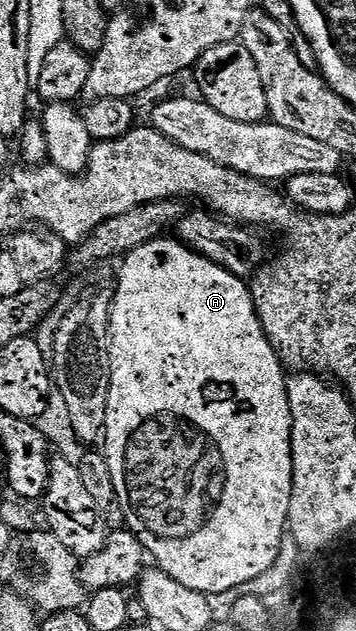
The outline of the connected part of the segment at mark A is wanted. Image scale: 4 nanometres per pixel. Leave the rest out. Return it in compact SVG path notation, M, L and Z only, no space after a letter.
M167 239L151 240L145 246L137 246L137 250L121 260L123 269L119 272L117 323L113 328L113 367L109 390L111 402L105 429L105 455L109 462L109 474L113 474L113 486L117 486L121 510L125 510L126 531L136 536L148 557L152 561L156 560L157 568L169 578L209 597L251 582L269 570L279 556L282 534L287 531L293 478L291 415L283 400L283 387L287 385L288 377L279 355L273 350L261 326L248 281L235 277L229 269L194 252L179 239Z

